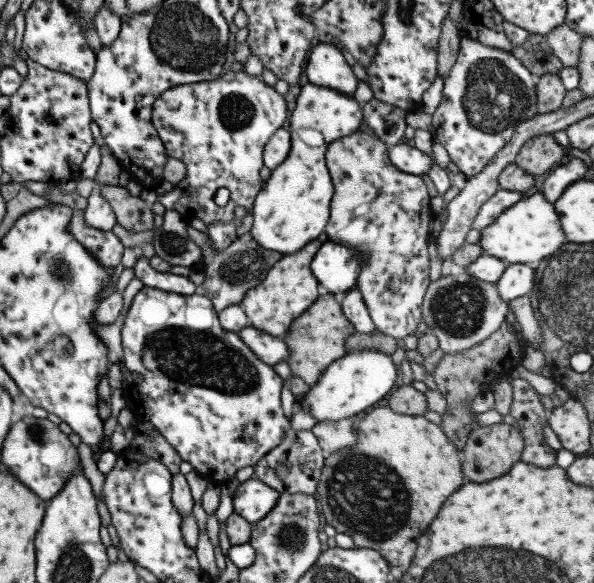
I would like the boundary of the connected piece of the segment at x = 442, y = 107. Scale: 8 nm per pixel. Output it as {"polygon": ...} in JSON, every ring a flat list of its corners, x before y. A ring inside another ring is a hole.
{"polygon":[[459,37,459,47,454,64,444,78,442,99,431,115,433,144,437,150,445,150,460,175,468,178,478,174,496,157,511,139,514,130,534,117,536,111,536,78,514,55,513,52,484,46,468,37]]}

